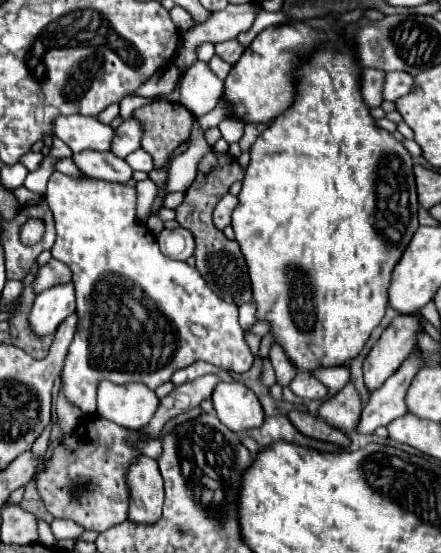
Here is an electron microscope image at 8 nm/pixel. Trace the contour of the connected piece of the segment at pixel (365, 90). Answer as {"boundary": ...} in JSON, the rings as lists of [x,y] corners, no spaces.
{"boundary":[[[364,68],[362,70],[362,94],[364,94],[364,102],[372,108],[380,106],[384,102],[382,98],[382,90],[384,90],[384,78],[386,72],[376,70],[376,68]]]}

